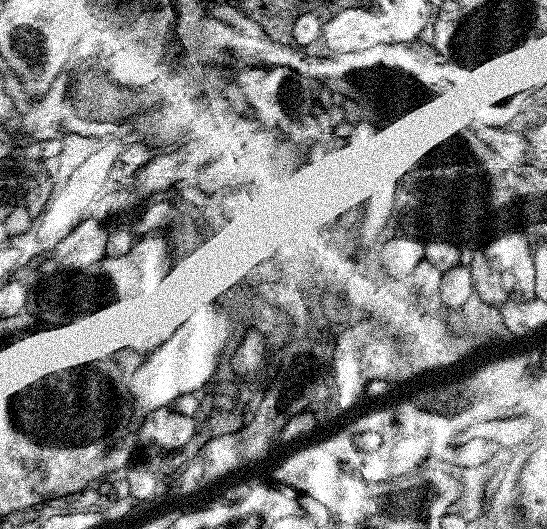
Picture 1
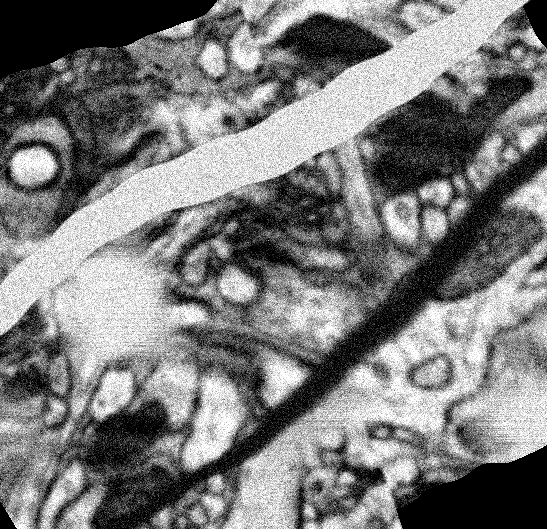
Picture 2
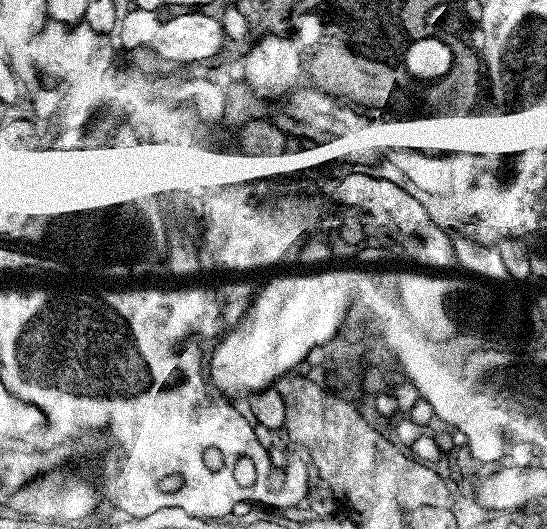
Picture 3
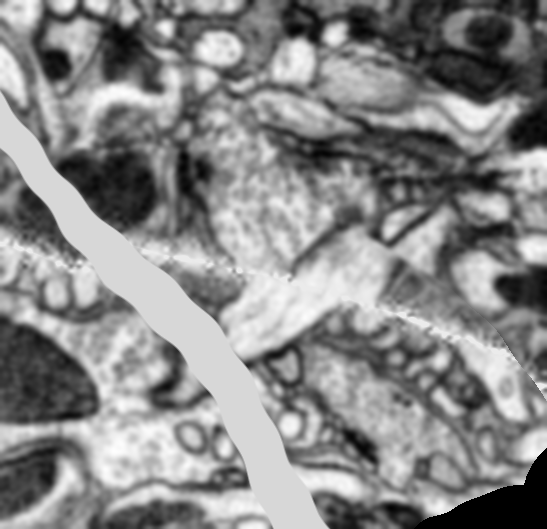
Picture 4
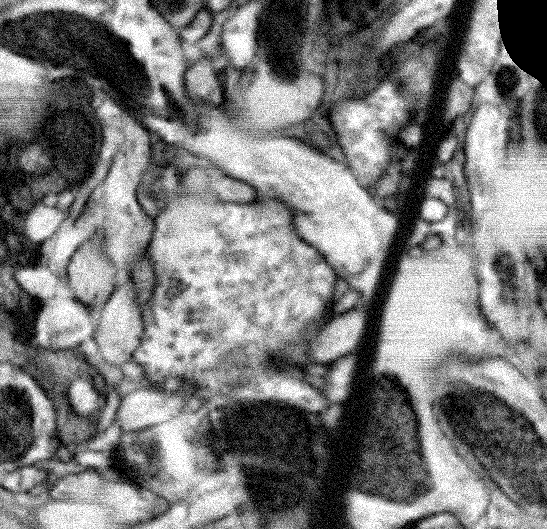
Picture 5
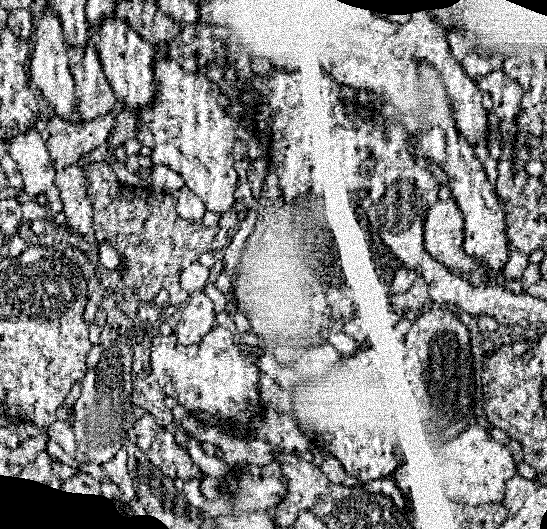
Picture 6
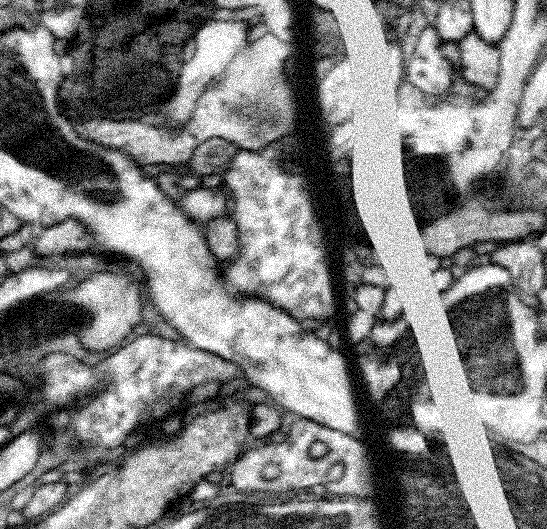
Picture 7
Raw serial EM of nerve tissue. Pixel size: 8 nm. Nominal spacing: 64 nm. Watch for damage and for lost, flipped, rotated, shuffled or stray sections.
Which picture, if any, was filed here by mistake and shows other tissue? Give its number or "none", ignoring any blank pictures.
6

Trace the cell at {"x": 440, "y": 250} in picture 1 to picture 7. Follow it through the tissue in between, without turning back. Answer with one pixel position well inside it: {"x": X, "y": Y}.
{"x": 375, "y": 277}

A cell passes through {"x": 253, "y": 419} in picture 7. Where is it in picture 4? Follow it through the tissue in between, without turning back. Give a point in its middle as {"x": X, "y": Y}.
{"x": 286, "y": 367}

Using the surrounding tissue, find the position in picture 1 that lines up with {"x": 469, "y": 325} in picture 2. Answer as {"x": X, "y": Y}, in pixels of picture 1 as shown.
{"x": 414, "y": 433}

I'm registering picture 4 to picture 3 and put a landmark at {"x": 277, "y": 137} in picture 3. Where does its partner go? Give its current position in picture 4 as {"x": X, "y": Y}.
{"x": 292, "y": 146}

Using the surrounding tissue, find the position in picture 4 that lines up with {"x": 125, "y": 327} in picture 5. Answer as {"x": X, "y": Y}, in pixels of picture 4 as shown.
{"x": 275, "y": 102}

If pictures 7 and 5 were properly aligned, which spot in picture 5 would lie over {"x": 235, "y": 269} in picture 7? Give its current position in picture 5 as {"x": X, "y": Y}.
{"x": 273, "y": 205}

